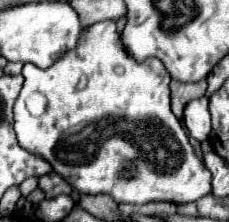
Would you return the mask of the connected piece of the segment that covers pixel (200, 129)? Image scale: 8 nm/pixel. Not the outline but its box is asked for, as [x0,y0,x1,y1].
[185,99,211,141]

